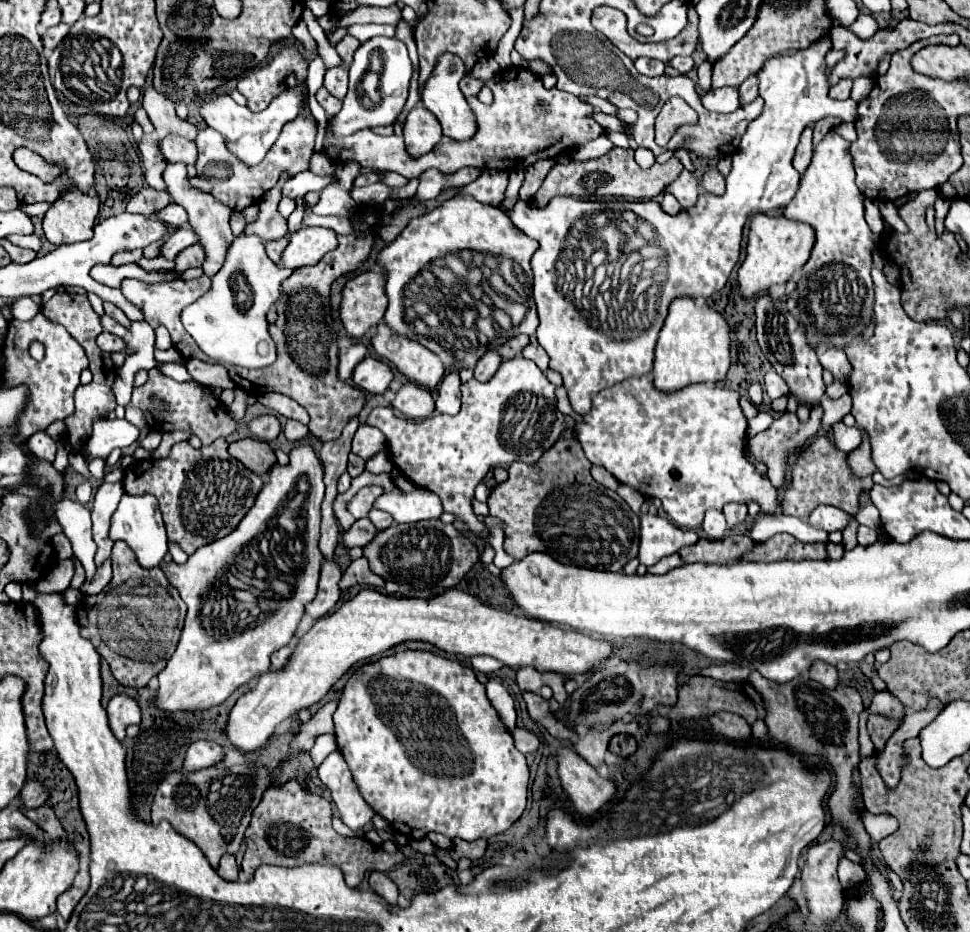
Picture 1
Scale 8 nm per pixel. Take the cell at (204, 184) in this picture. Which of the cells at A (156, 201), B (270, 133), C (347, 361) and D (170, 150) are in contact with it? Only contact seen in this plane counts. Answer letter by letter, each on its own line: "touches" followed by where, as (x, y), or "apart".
A: apart
B: touches (237, 156)
C: apart
D: touches (197, 153)

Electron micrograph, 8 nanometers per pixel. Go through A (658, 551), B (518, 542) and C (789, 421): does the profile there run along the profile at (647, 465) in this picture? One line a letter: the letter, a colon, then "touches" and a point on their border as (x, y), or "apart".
A: touches (679, 526)
B: touches (583, 450)
C: touches (771, 482)

